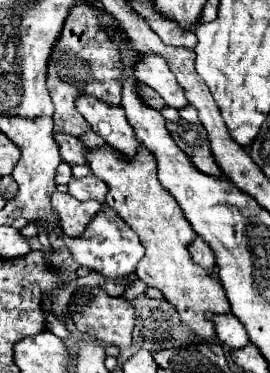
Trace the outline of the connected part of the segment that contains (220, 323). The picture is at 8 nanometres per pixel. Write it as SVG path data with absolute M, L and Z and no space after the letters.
M232 313L216 315L216 317L212 317L212 321L214 321L220 343L228 345L230 349L240 349L244 345L250 345L250 337L246 335L244 325Z

